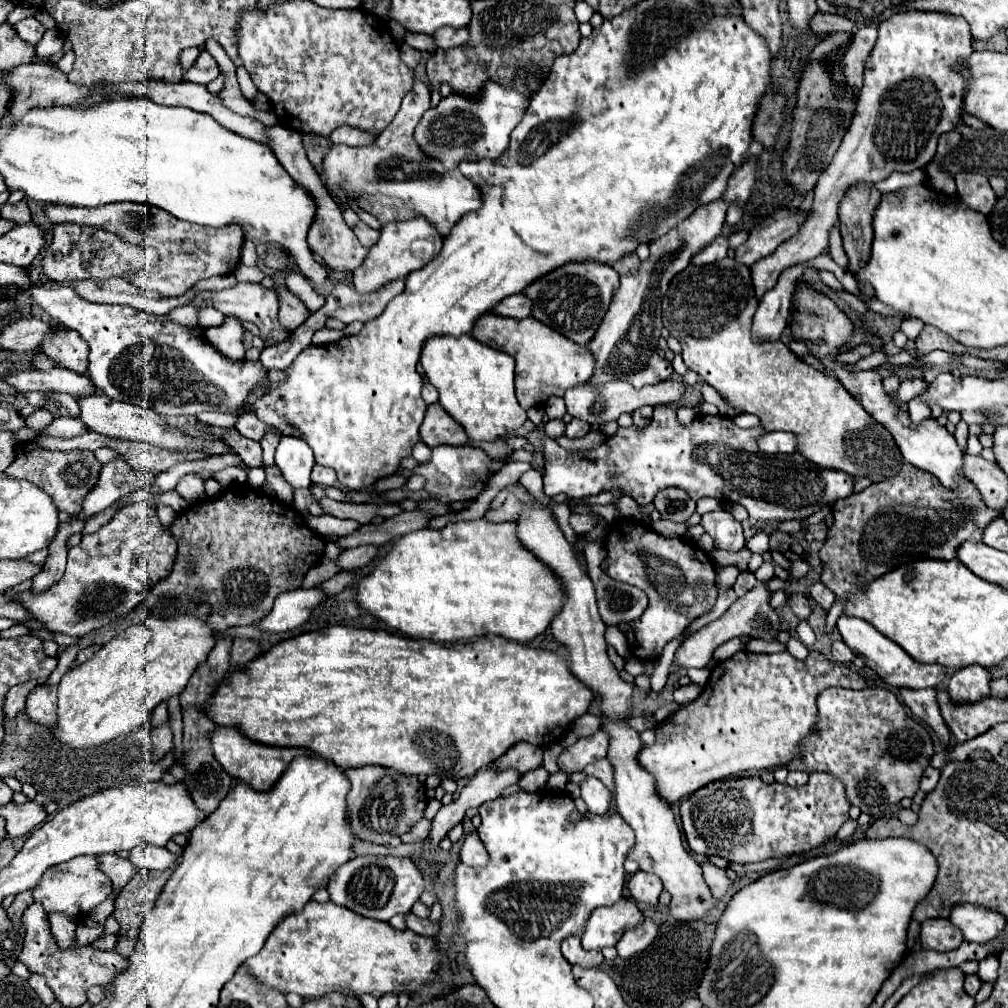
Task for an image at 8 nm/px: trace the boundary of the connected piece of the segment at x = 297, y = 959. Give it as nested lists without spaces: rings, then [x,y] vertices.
[[[310,900],[300,914],[284,918],[268,936],[264,948],[254,958],[248,958],[246,964],[262,984],[272,986],[284,994],[296,992],[302,998],[320,998],[330,992],[340,992],[344,996],[372,994],[382,998],[384,994],[416,994],[424,984],[434,980],[442,962],[438,942],[432,936],[416,936],[416,932],[408,928],[394,930],[388,922],[364,918],[352,910],[338,908],[332,902],[320,904]]]

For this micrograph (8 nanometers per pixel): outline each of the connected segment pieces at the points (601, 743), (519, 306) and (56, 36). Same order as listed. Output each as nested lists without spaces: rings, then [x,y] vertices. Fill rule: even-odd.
[[[598,730],[594,736],[580,738],[576,744],[568,746],[556,762],[560,770],[566,774],[580,772],[584,770],[586,764],[602,760],[606,756],[606,748],[608,748],[608,736],[602,730]]]
[[[524,294],[508,296],[500,304],[496,304],[494,312],[500,316],[506,316],[506,318],[524,320],[524,318],[532,316],[532,300],[528,300],[528,296],[524,296]]]
[[[58,28],[46,30],[44,36],[42,36],[42,40],[36,44],[36,54],[40,58],[48,58],[48,56],[60,52],[62,50],[62,44],[64,44],[64,36],[60,34]]]

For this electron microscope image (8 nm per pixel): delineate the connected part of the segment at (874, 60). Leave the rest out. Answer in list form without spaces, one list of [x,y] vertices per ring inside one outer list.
[[[900,12],[880,22],[876,46],[868,54],[864,66],[864,86],[858,96],[858,112],[832,162],[820,174],[820,180],[814,188],[814,214],[806,220],[806,224],[800,228],[796,236],[780,244],[780,248],[776,248],[776,252],[772,252],[770,256],[758,260],[758,264],[750,266],[758,302],[772,288],[772,284],[778,282],[784,270],[808,262],[828,248],[828,234],[832,226],[838,222],[838,204],[854,184],[880,182],[888,178],[892,172],[912,172],[916,168],[924,168],[934,158],[938,136],[954,130],[960,122],[960,104],[968,70],[958,72],[954,70],[954,64],[958,58],[970,56],[970,52],[972,34],[968,32],[968,24],[964,24],[964,20],[960,20],[958,16],[948,16],[944,12]]]

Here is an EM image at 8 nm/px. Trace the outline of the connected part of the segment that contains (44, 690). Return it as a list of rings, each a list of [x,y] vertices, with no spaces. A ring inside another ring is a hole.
[[[38,686],[26,702],[26,714],[30,720],[42,726],[52,726],[58,722],[56,718],[56,686]]]

